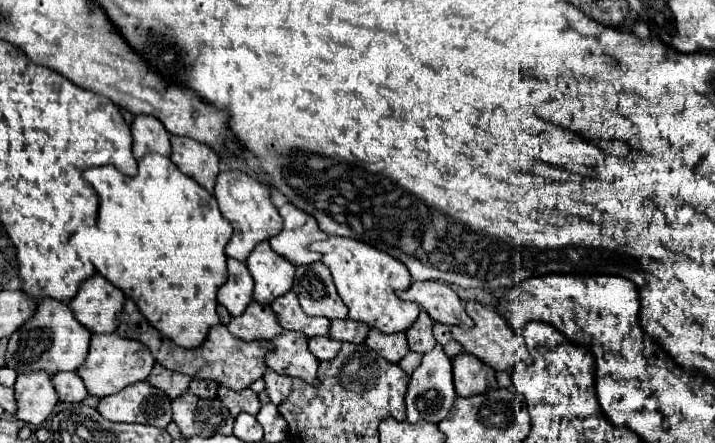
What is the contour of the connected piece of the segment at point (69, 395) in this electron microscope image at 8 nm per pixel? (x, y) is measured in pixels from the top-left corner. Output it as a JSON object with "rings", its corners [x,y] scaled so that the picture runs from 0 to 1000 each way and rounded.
{"rings":[[[83,837],[74,847],[74,865],[83,892],[83,905],[91,910],[105,910],[116,905],[122,896],[122,874],[116,856],[105,837]]]}

